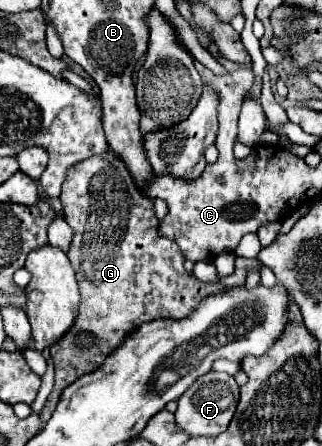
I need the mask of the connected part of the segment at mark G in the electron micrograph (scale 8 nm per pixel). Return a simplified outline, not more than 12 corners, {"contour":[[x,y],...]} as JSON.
{"contour":[[111,149],[61,203],[81,305],[51,347],[55,387],[99,369],[143,321],[241,287],[189,277],[153,201]]}

